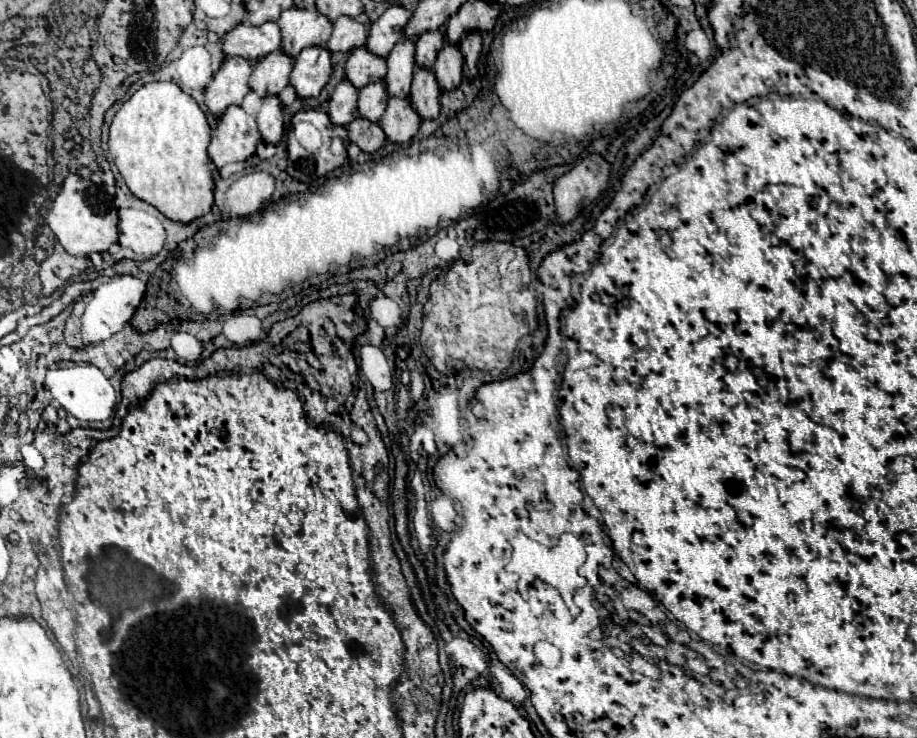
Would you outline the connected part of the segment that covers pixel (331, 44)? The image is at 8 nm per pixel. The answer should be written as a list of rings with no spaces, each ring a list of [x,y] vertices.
[[[340,15],[334,21],[334,31],[332,31],[332,37],[326,43],[326,47],[332,53],[350,51],[354,47],[362,47],[362,45],[366,45],[368,31],[370,31],[370,25],[360,23],[358,19],[350,17],[350,15]]]

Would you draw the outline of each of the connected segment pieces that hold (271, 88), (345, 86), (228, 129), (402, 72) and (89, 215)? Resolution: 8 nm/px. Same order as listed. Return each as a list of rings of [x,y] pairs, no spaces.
[[[274,51],[262,57],[262,61],[256,61],[252,77],[250,77],[250,89],[264,97],[264,95],[278,95],[290,81],[290,73],[294,67],[294,57],[284,51]]]
[[[348,79],[340,81],[328,105],[328,115],[332,117],[332,123],[346,127],[350,121],[354,121],[360,115],[356,101],[358,101],[358,89]]]
[[[230,105],[212,131],[208,155],[220,169],[226,163],[246,161],[250,155],[256,153],[258,141],[260,133],[254,117],[248,115],[242,107]]]
[[[408,37],[400,39],[390,51],[386,63],[388,63],[388,73],[386,73],[388,93],[392,97],[408,97],[412,71],[416,67],[416,41]]]
[[[68,175],[64,179],[62,189],[46,215],[46,223],[58,237],[60,245],[78,257],[88,257],[94,251],[108,251],[108,247],[118,239],[118,211],[112,197],[102,185],[96,185],[90,179],[82,179],[78,175]]]

